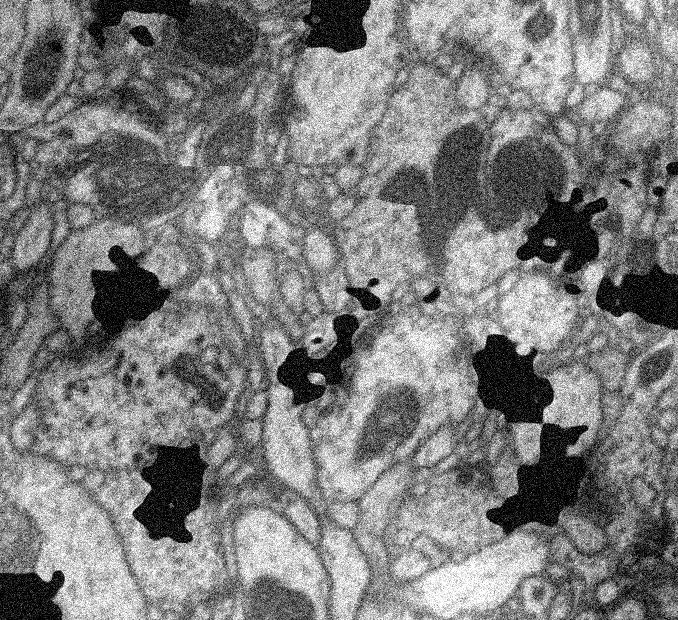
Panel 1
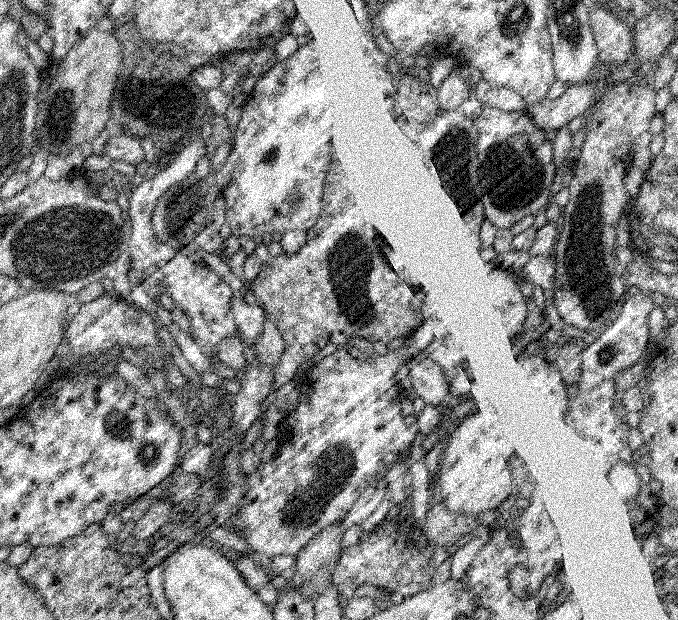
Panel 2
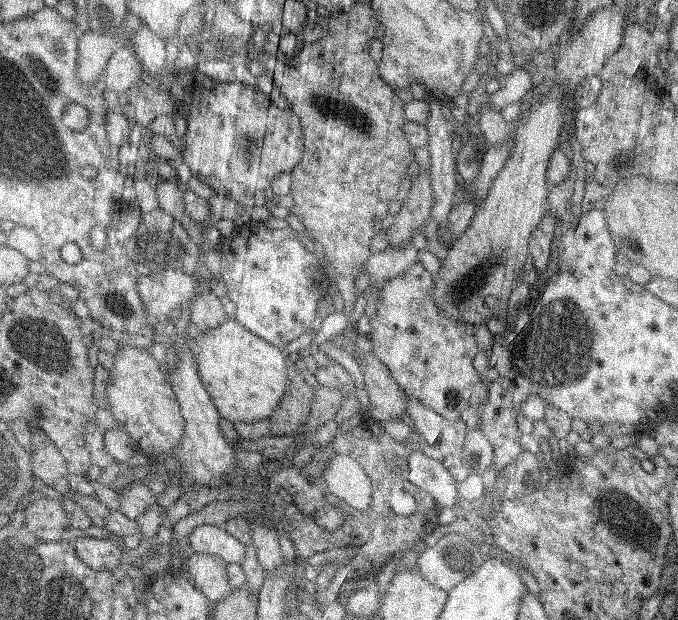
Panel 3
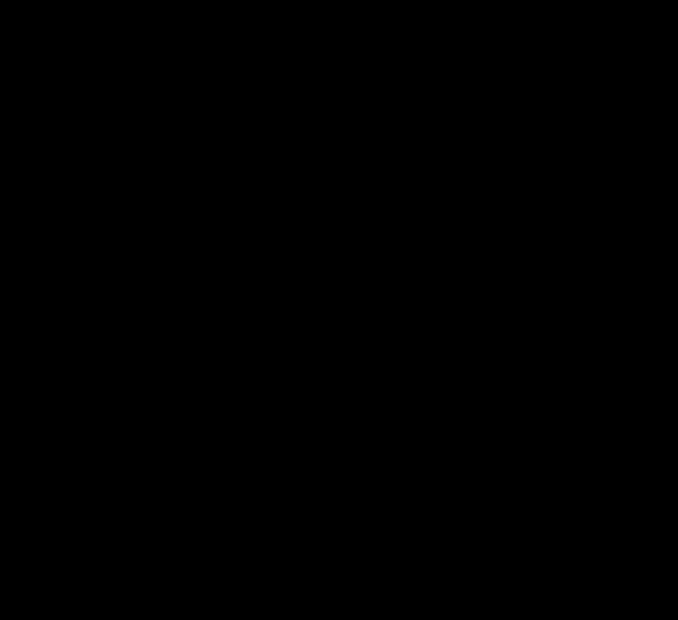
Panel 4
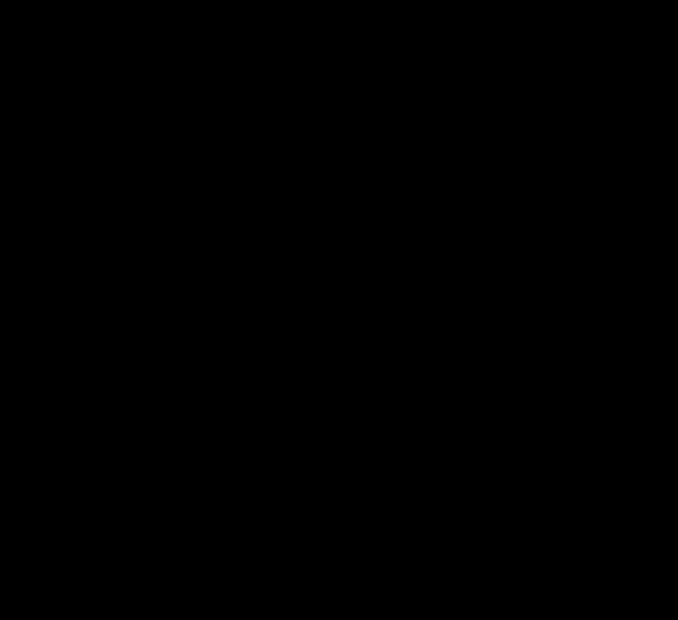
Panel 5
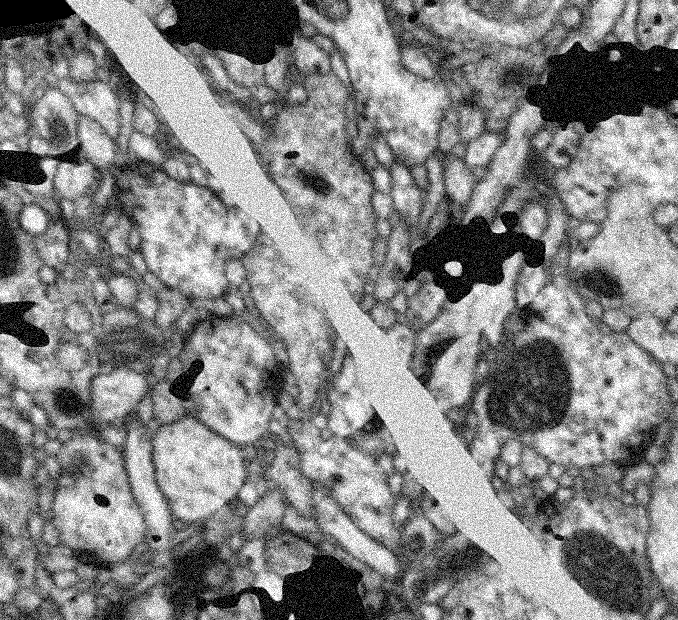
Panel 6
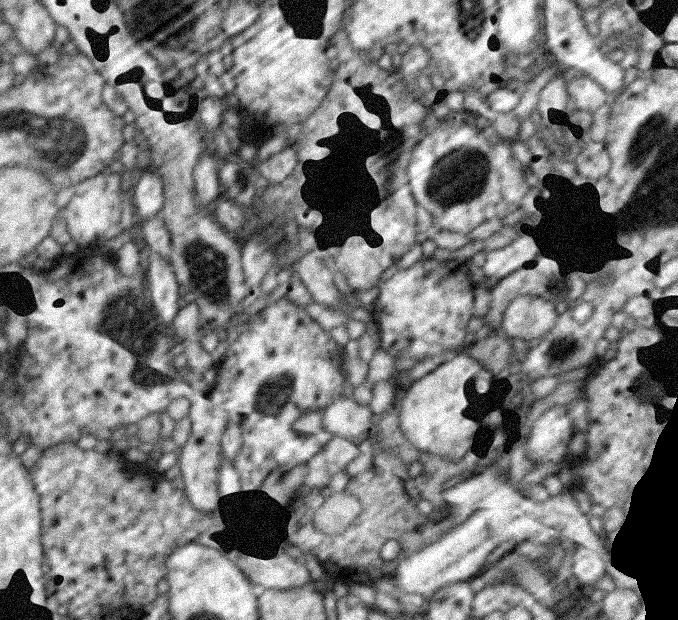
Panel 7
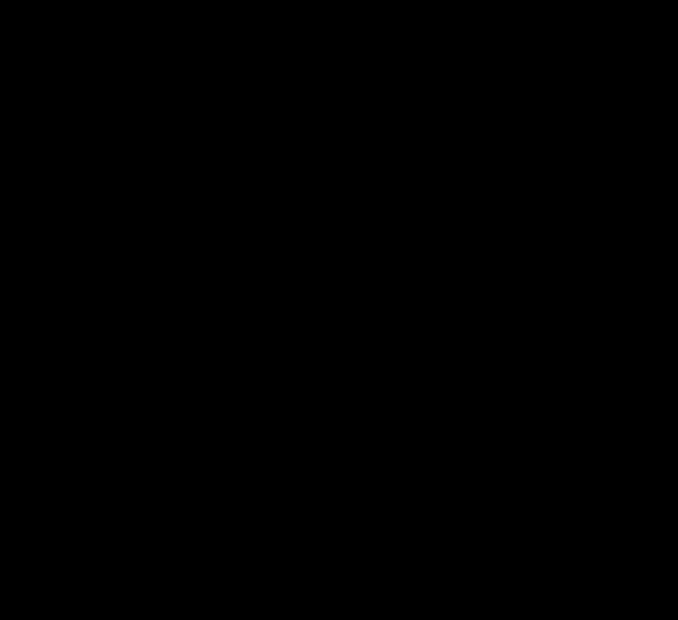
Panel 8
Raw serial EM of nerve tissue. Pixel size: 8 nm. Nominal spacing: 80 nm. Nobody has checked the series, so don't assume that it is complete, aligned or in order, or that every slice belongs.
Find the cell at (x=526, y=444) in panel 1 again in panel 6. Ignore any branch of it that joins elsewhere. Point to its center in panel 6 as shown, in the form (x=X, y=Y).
(x=202, y=475)

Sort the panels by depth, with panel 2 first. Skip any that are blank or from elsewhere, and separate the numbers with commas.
2, 1, 7, 3, 6

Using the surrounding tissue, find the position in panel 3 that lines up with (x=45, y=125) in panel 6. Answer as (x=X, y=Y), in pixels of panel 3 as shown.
(x=95, y=24)

